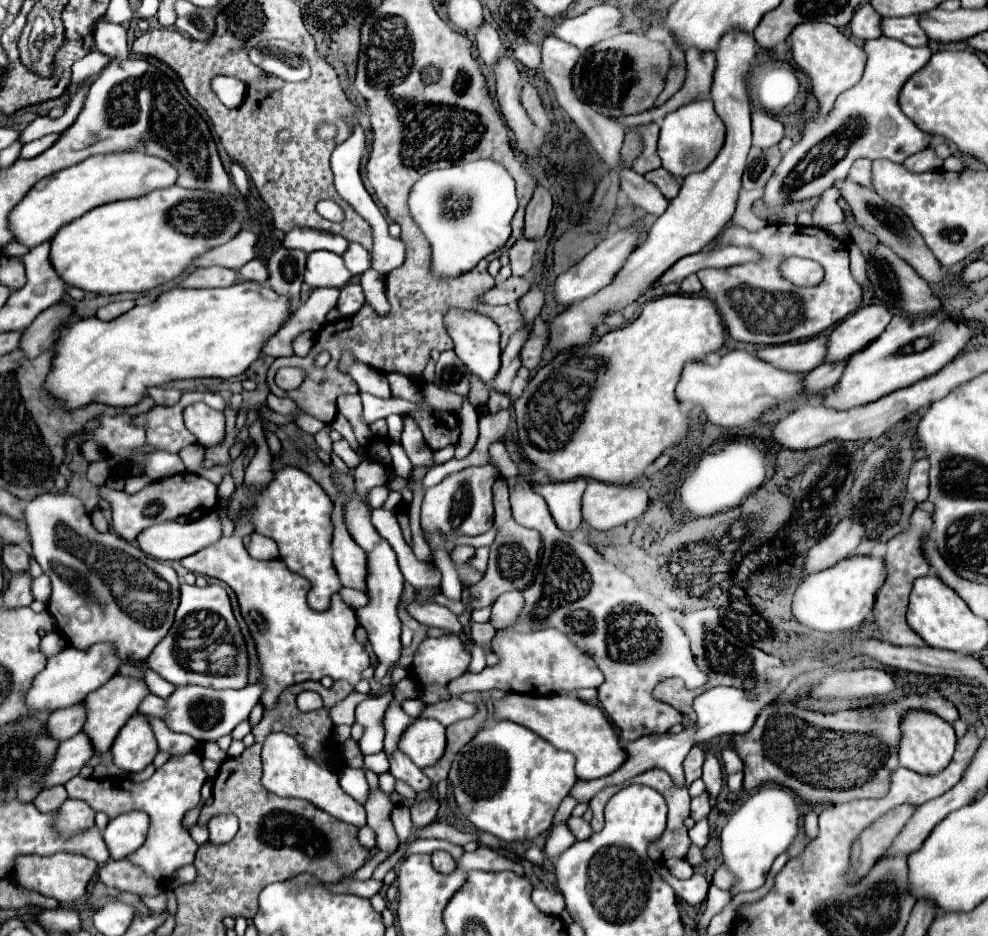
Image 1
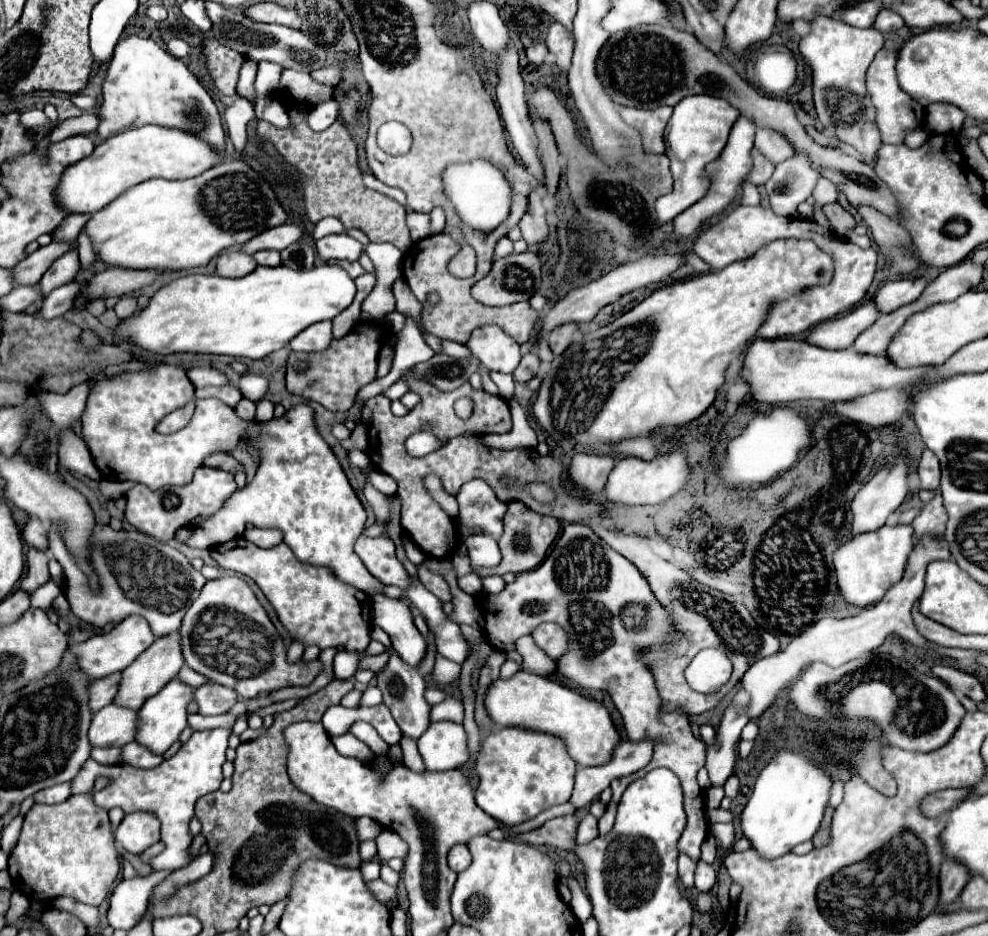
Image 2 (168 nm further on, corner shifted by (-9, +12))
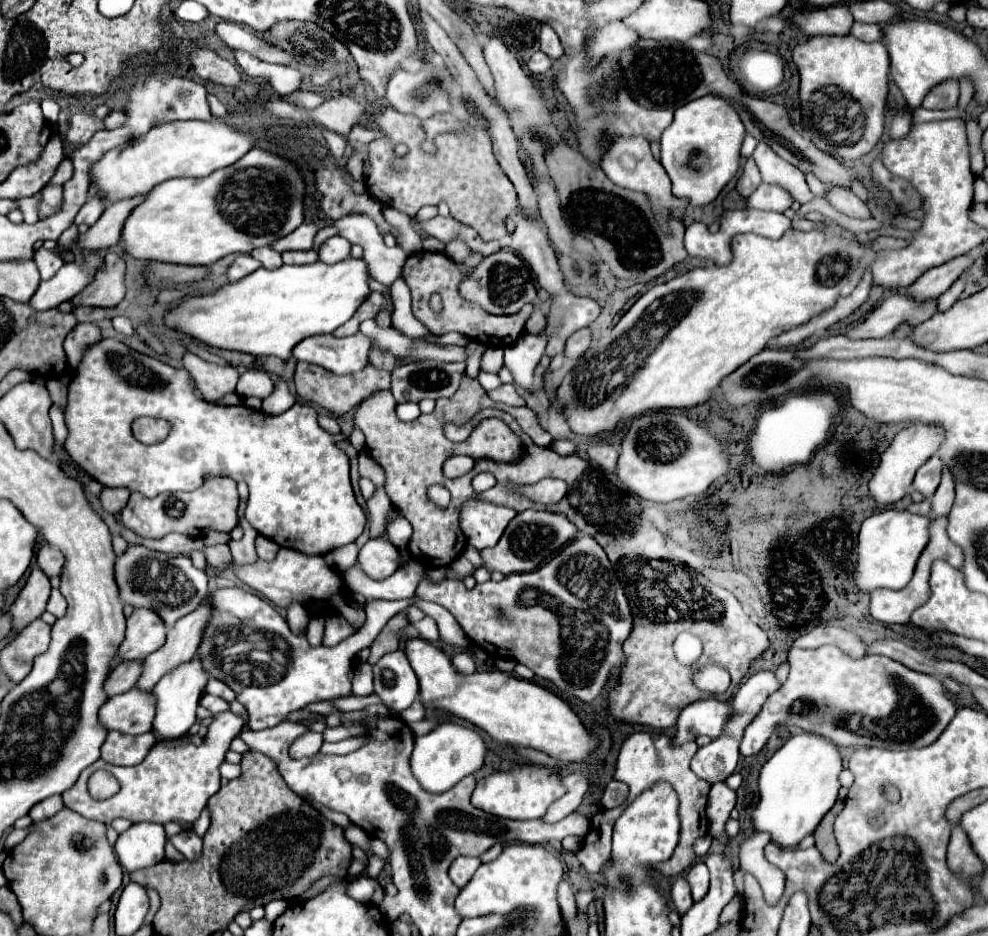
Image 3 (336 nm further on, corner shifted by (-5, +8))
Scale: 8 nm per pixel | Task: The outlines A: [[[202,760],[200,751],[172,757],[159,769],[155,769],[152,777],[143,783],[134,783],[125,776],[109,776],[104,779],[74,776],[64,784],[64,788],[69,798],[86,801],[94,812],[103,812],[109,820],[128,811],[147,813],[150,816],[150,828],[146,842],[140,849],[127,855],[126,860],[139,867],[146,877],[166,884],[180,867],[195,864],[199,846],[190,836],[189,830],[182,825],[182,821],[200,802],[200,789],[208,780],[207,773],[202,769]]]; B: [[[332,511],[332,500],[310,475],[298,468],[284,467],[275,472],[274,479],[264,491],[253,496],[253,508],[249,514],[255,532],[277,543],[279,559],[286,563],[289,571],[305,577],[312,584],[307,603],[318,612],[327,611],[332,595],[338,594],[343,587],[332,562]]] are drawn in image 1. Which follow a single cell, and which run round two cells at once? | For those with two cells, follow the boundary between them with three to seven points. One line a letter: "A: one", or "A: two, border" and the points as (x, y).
A: one
B: one

